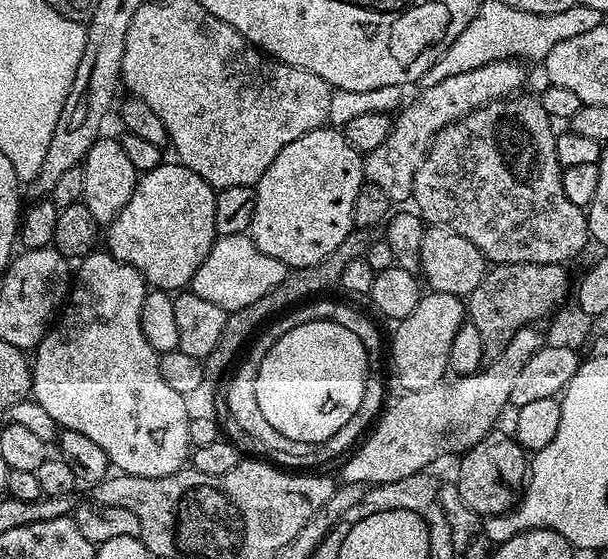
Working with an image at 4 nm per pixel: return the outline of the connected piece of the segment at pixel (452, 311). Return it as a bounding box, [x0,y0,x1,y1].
[390,292,466,391]

